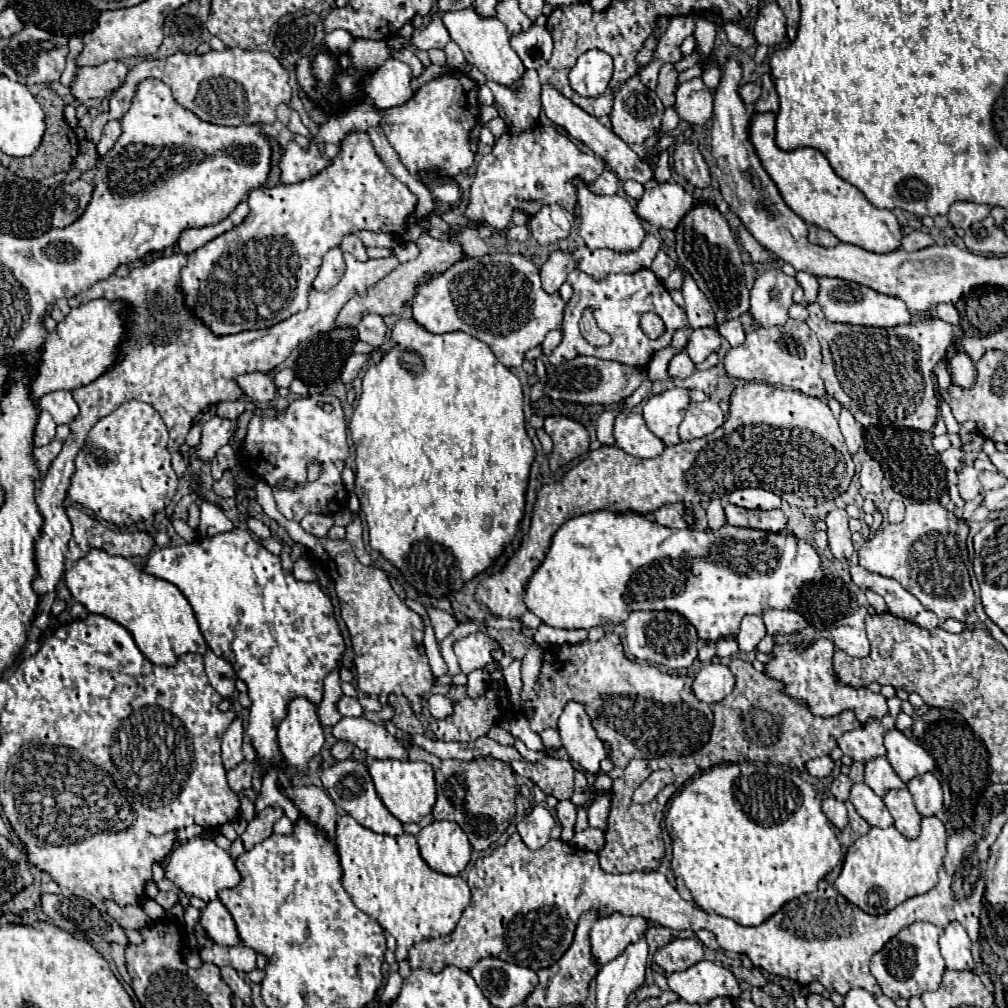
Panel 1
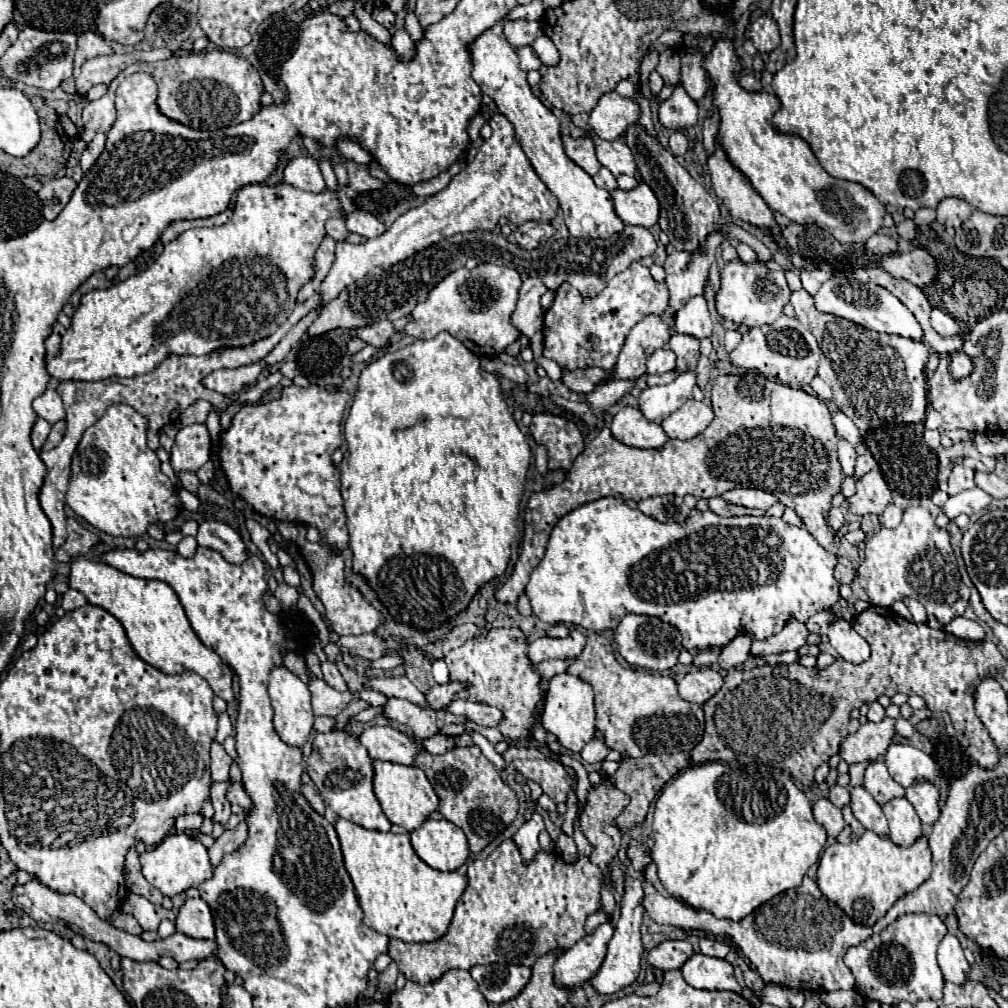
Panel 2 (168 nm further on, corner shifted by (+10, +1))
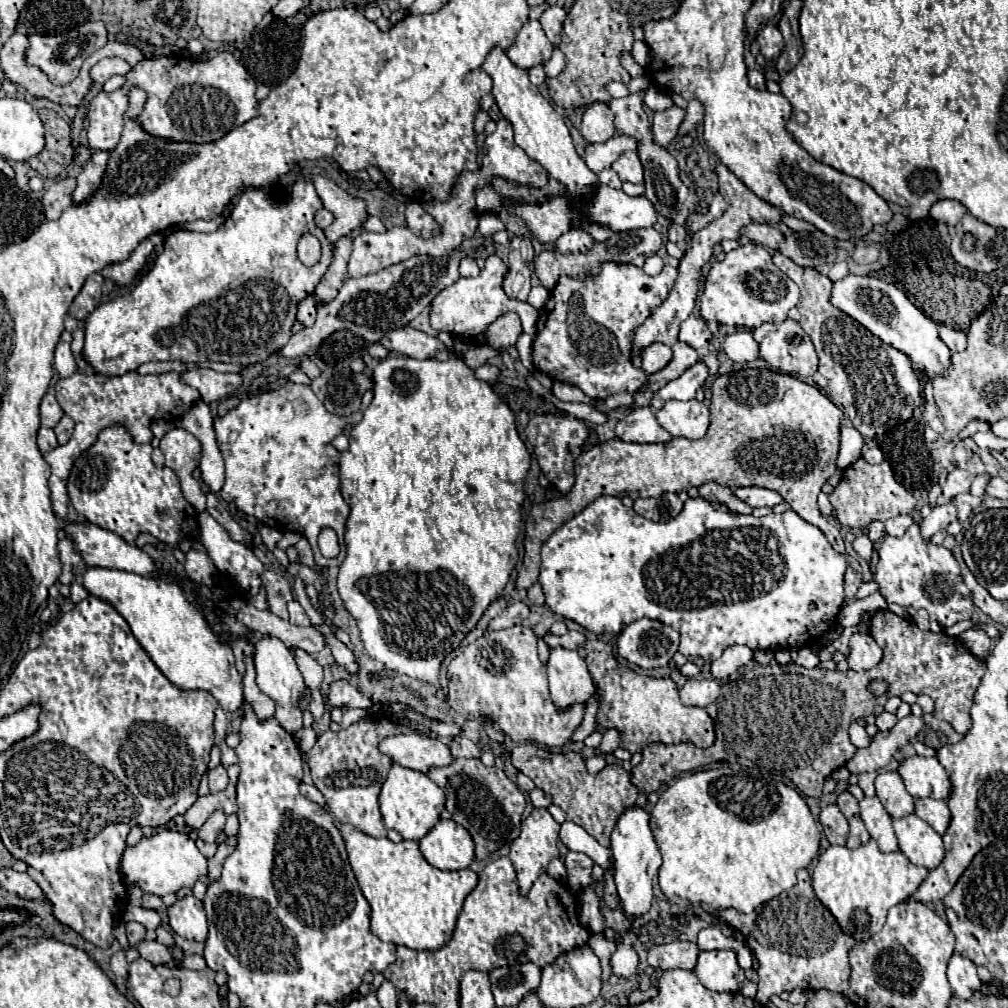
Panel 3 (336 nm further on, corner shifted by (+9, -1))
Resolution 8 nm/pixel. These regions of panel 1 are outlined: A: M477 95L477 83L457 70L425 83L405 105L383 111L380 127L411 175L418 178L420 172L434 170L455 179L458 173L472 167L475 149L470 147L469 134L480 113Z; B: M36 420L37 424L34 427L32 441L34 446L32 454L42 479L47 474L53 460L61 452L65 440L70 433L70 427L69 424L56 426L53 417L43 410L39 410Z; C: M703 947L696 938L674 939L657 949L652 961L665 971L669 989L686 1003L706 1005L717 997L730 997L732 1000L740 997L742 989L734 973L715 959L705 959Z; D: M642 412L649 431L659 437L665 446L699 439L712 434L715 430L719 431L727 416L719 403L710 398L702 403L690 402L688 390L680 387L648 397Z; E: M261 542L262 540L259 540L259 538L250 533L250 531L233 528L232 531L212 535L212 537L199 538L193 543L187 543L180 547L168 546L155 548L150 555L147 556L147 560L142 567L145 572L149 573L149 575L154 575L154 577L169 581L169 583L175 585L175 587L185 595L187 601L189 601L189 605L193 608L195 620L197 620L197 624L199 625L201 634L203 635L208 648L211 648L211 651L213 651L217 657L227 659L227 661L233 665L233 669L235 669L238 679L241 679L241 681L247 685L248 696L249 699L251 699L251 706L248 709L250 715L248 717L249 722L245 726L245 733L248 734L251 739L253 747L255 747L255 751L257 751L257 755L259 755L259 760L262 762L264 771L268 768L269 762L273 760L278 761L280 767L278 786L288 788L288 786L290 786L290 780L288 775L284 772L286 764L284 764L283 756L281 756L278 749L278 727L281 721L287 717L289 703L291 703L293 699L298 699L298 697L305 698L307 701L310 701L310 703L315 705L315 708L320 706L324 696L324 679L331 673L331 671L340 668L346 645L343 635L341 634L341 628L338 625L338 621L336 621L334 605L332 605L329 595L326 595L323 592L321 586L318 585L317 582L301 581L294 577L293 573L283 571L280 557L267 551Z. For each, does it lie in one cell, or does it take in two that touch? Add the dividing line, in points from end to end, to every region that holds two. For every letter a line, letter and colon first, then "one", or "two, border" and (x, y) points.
A: one
B: two, border (56, 426), (51, 440), (46, 444), (34, 447)
C: two, border (704, 959), (695, 962), (683, 970), (666, 974)
D: two, border (690, 402), (677, 427), (677, 434), (681, 441)
E: one

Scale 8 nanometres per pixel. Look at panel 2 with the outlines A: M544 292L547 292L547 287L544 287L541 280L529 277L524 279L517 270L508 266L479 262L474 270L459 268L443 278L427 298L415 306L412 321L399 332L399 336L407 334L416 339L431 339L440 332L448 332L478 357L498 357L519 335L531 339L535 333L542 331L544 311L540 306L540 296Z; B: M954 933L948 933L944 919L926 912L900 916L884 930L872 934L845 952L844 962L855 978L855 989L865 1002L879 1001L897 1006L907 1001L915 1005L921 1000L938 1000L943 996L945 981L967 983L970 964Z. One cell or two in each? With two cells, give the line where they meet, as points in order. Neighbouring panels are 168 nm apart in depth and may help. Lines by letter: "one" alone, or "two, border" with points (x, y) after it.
A: two, border (524, 279), (518, 289), (514, 310), (510, 314), (510, 323), (520, 334)
B: two, border (947, 932), (938, 943), (936, 951), (936, 960), (945, 980)

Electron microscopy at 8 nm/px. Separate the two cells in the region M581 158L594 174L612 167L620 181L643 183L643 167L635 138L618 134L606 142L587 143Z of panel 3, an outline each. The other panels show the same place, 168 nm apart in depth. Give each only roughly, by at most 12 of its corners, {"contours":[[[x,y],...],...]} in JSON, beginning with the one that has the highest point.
{"contours":[[[618,134],[587,143],[581,158],[598,175],[611,168],[636,139]],[[627,150],[611,165],[620,181],[643,183],[637,151]]]}

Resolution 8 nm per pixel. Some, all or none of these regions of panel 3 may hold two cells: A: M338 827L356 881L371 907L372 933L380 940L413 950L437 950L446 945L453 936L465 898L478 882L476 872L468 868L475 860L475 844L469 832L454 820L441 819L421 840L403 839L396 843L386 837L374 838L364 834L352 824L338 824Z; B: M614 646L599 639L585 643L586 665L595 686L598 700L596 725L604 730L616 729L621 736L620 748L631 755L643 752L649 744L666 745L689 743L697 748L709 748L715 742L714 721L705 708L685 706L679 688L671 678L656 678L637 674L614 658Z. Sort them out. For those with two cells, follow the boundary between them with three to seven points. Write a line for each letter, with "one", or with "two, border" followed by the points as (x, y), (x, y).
A: two, border (417, 841), (416, 843), (421, 854), (435, 867), (442, 870), (467, 868)
B: one

